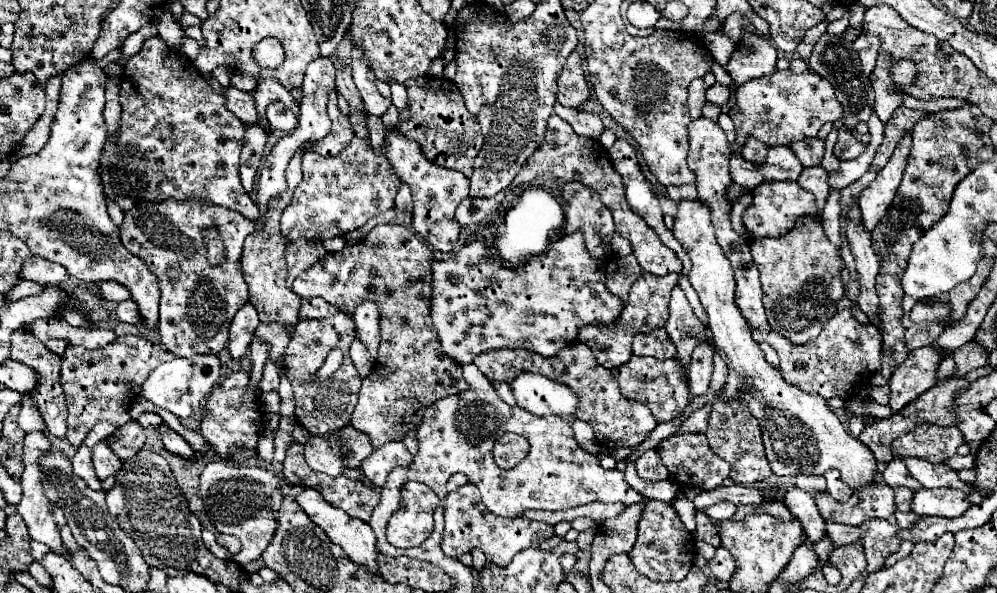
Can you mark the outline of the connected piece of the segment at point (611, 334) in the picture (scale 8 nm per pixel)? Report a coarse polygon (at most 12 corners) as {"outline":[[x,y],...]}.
{"outline":[[644,271],[616,324],[576,340],[608,370],[626,364],[636,334],[664,328],[674,272]]}

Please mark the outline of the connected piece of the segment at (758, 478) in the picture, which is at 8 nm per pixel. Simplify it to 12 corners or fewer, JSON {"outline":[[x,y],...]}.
{"outline":[[740,402],[712,406],[706,438],[734,482],[772,476],[758,420]]}

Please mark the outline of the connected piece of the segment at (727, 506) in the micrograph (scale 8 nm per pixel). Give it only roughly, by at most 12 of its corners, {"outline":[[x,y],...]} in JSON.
{"outline":[[720,502],[706,508],[714,520],[728,520],[736,514],[736,504]]}

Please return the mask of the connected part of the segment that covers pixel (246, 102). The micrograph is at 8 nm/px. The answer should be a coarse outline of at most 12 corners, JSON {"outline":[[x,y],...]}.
{"outline":[[214,78],[214,92],[224,94],[226,108],[246,124],[258,124],[250,92],[222,88]]}

